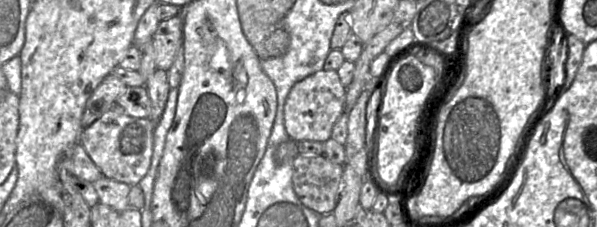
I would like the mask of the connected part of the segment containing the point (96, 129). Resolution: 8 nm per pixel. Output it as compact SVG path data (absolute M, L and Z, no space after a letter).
M111 109L83 129L80 143L103 176L129 186L137 185L151 163L155 124L149 118L134 118Z

